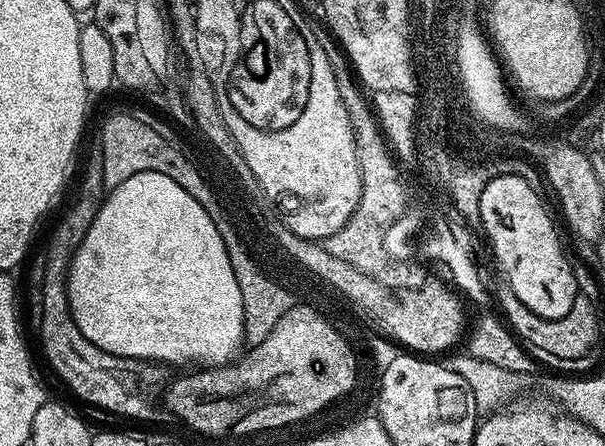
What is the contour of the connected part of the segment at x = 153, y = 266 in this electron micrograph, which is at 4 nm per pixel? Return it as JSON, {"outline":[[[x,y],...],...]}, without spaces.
{"outline":[[[154,172],[132,174],[127,181],[109,191],[108,198],[103,202],[102,209],[94,212],[92,226],[84,234],[84,242],[80,242],[66,277],[70,313],[76,326],[80,326],[80,334],[84,334],[88,342],[100,346],[100,350],[113,356],[125,356],[126,359],[135,362],[163,360],[166,364],[229,365],[242,344],[242,335],[247,335],[248,319],[241,288],[237,285],[236,274],[233,273],[232,262],[229,261],[228,250],[225,249],[224,240],[216,228],[216,223],[209,217],[208,210],[188,190],[184,190],[180,182],[174,182],[167,175]]]}

